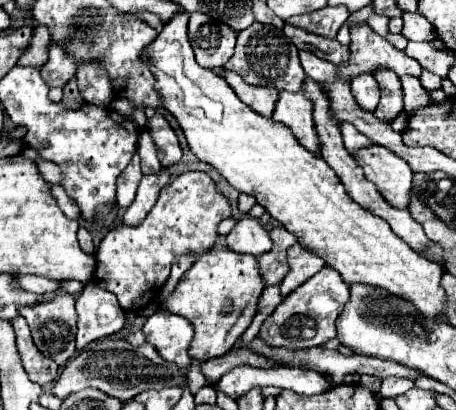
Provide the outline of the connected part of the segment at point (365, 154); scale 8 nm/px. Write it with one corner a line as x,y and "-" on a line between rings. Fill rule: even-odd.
378,144
360,148
356,154
352,154
352,158
392,206
408,208
412,170
402,158

